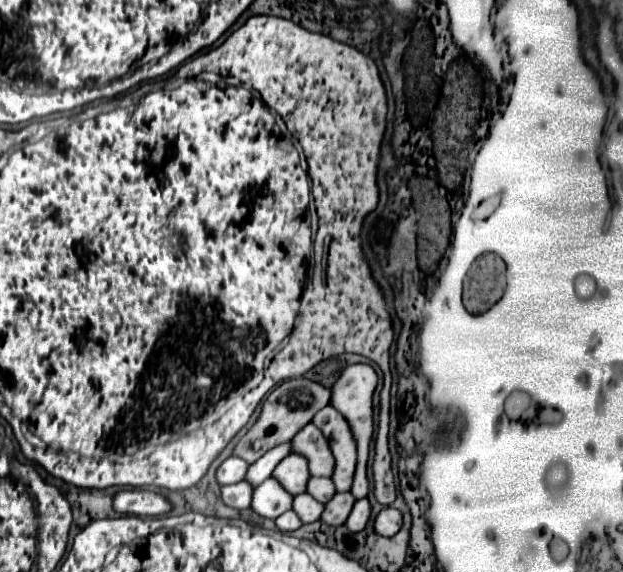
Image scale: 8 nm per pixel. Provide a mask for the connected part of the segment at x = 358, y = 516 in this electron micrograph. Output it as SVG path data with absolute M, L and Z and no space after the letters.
M359 499L355 503L355 507L353 507L353 511L351 511L351 515L349 515L345 525L347 525L349 531L359 533L359 531L363 531L367 527L369 517L371 517L371 503L367 499Z

